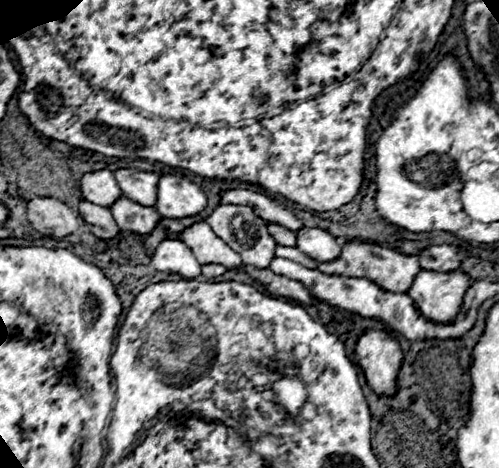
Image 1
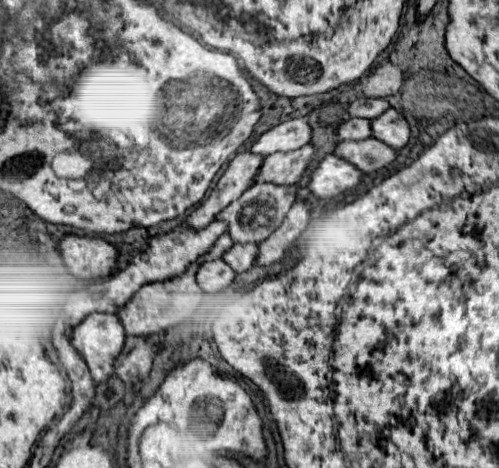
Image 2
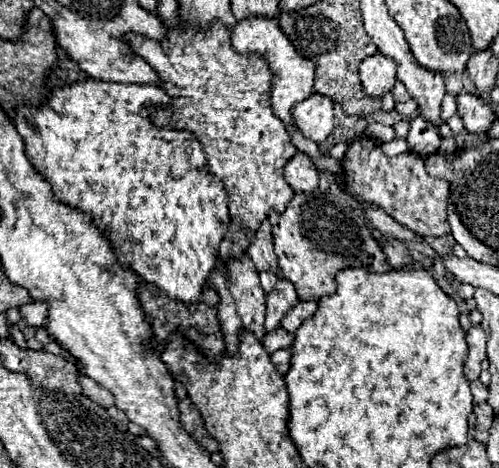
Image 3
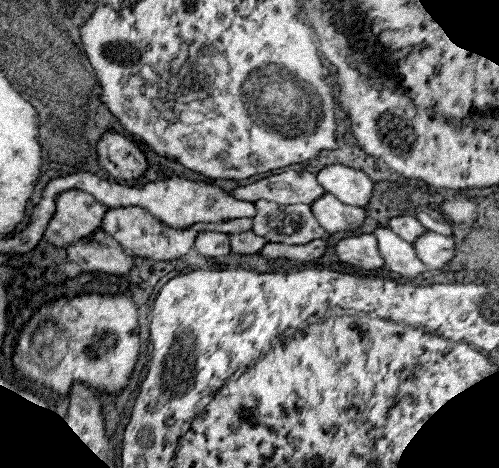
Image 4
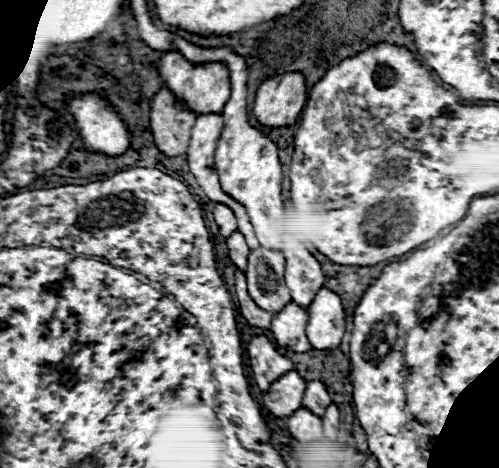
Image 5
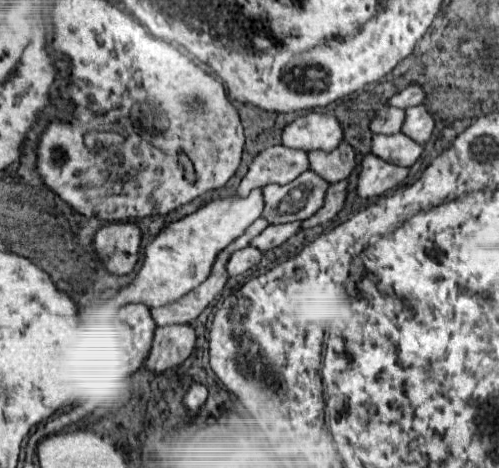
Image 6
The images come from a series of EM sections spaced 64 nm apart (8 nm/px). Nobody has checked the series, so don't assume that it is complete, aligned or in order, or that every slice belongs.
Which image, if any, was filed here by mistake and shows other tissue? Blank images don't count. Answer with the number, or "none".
3

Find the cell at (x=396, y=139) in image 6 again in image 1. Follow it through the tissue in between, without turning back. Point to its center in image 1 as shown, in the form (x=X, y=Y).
(x=141, y=187)

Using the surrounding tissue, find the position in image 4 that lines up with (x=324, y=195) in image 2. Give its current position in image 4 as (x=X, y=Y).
(x=331, y=252)

